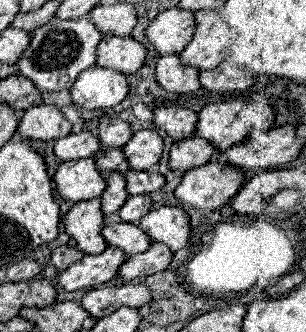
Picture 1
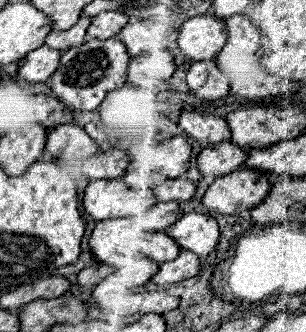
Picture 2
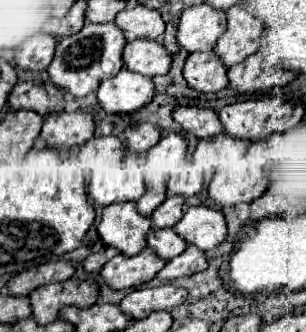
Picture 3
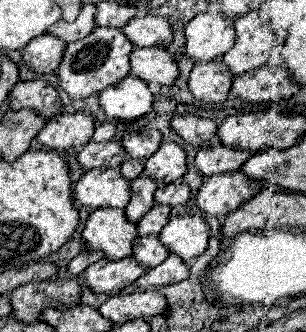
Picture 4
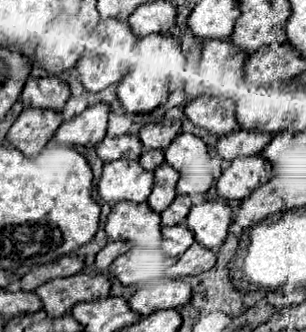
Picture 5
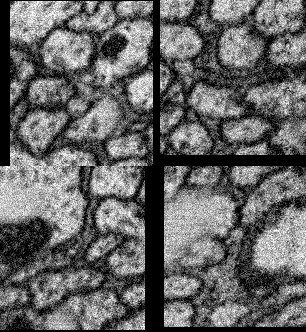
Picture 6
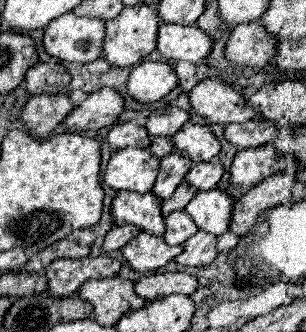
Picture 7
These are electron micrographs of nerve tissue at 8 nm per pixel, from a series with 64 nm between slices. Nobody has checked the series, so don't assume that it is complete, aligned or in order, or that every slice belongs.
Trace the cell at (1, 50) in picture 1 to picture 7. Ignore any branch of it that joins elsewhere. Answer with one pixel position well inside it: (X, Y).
(71, 39)

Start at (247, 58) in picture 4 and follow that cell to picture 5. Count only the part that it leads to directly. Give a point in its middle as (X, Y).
(260, 23)

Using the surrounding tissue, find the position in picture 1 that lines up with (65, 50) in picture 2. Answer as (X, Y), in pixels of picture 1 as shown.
(41, 29)

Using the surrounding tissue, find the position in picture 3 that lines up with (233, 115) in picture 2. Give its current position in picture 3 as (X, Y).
(224, 111)

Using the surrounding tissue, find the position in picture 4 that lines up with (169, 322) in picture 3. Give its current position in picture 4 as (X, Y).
(144, 331)

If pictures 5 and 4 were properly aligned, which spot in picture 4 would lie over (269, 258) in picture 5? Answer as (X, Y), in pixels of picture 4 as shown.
(247, 272)

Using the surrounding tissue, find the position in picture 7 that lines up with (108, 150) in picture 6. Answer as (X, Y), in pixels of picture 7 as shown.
(105, 140)

